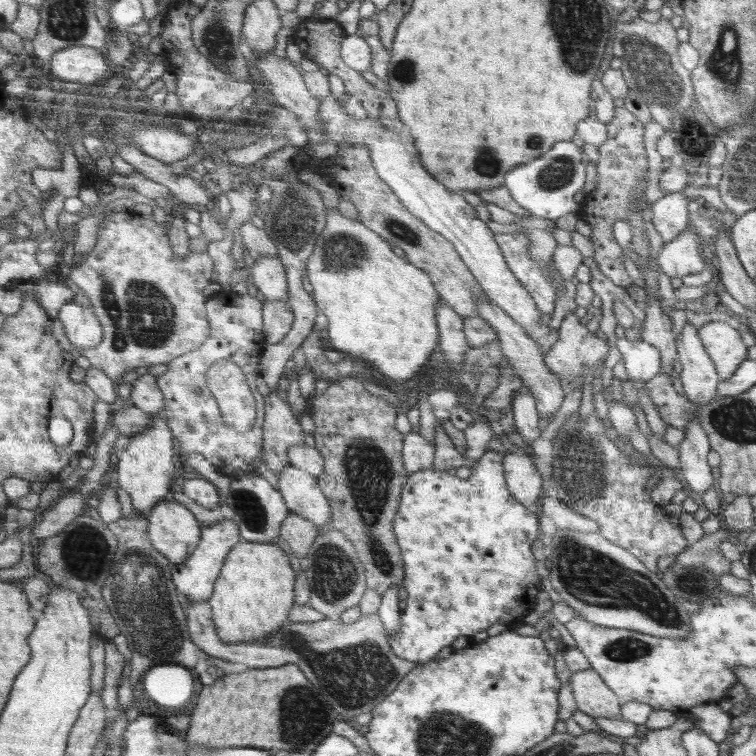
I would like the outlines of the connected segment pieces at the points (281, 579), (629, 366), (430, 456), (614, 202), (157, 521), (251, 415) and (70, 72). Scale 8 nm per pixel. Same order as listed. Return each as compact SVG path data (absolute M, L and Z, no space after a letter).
M241 542L233 546L208 600L220 640L226 644L264 642L289 621L295 588L294 570L276 543Z
M626 337L618 338L616 348L624 358L628 381L640 384L654 379L660 371L660 352L644 341L632 342Z
M417 429L406 435L404 441L404 463L408 474L414 474L421 469L430 469L433 466L435 442L428 442L422 438Z
M615 107L614 118L606 124L608 138L598 146L599 159L596 188L589 192L582 202L579 217L592 227L591 242L594 244L593 262L598 270L610 279L614 285L628 288L633 280L625 270L623 249L615 240L612 226L620 220L628 220L632 196L640 194L644 188L644 174L649 167L644 146L645 124L642 124L626 107Z
M170 499L155 505L148 513L150 541L173 566L184 562L200 544L203 531L193 511Z
M218 359L205 378L225 423L240 433L250 431L257 418L256 399L241 368L230 359Z
M72 46L60 49L47 65L50 75L58 80L96 84L106 78L108 64L104 54L90 46Z

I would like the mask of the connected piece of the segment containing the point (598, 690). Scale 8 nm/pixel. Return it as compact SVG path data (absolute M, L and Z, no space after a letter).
M595 670L573 673L569 679L576 706L592 718L618 720L622 716L622 701Z

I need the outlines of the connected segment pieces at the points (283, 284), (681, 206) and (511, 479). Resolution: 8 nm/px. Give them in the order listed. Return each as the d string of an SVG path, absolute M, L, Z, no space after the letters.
M278 257L262 258L255 261L254 266L247 273L249 281L258 289L258 294L264 298L264 301L287 303L288 289L286 272Z
M682 191L667 193L652 204L652 222L664 243L671 242L691 226L688 219L689 198Z
M513 446L511 453L505 453L504 462L505 480L510 492L522 504L531 504L536 507L543 494L542 477L536 468L528 449Z

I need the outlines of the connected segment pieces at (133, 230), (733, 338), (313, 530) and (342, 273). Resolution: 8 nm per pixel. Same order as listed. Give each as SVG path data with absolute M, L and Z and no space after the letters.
M116 212L102 222L96 247L88 254L74 257L70 280L80 287L90 300L89 307L101 322L104 334L101 344L94 348L78 348L71 344L60 319L54 319L52 333L58 338L60 348L78 356L84 355L90 366L103 370L110 379L122 381L126 372L134 368L150 367L150 364L168 364L180 355L198 349L206 337L210 337L210 323L204 310L202 288L210 283L212 260L206 253L192 253L185 260L173 259L169 243L169 230L164 224L155 223L153 218L142 218L136 212Z
M723 321L709 322L698 330L702 344L713 360L721 381L730 379L746 360L746 345L740 334Z
M290 513L290 517L281 527L280 535L282 540L290 546L290 552L296 558L301 559L307 556L307 552L320 531L312 522L306 521L297 515Z
M304 168L295 175L300 181L318 190L326 207L326 224L312 245L313 254L308 260L306 278L312 285L313 300L317 309L327 319L331 349L365 361L386 377L388 383L400 386L406 380L416 378L422 366L434 354L434 348L438 346L438 306L441 296L432 286L430 276L412 263L408 264L407 260L398 258L392 252L391 244L381 238L377 231L370 230L359 220L341 215L337 209L340 194L325 177L309 168Z

